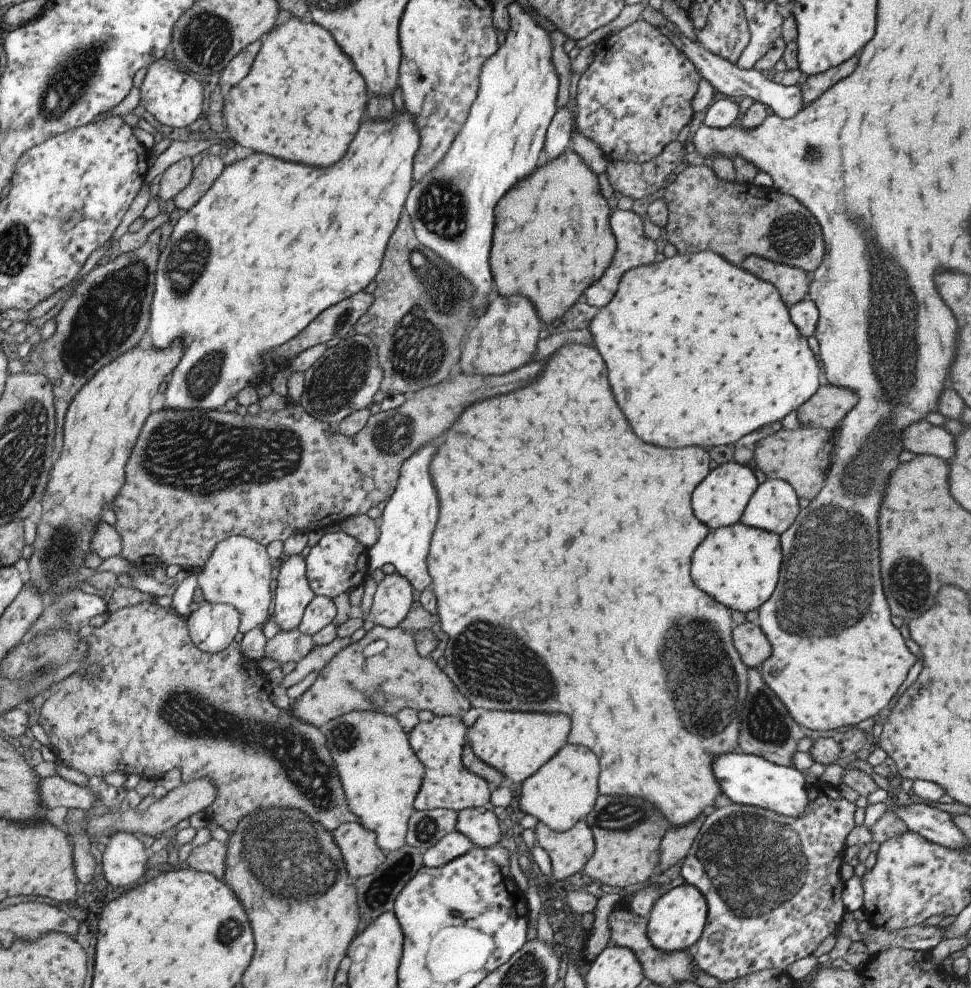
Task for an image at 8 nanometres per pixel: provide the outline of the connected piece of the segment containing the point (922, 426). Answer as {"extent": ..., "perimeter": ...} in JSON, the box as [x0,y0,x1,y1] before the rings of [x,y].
{"extent":[900,420,953,460],"perimeter":[[[919,420],[919,422],[903,428],[900,443],[904,450],[913,452],[915,455],[931,454],[937,458],[943,458],[943,460],[951,458],[951,452],[953,452],[951,436],[943,428],[931,426],[925,420]]]}

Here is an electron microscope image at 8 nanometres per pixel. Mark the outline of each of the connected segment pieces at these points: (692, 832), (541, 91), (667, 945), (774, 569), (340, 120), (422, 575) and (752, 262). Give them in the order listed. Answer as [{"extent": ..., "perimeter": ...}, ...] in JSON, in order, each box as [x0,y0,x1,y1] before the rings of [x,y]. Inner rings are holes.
[{"extent":[653,813,706,874],"perimeter":[[[701,813],[693,822],[687,822],[677,828],[667,828],[658,846],[658,866],[654,868],[653,874],[661,873],[687,854],[705,817],[706,814]]]},{"extent":[403,1,559,314],"perimeter":[[[517,1],[509,3],[506,6],[506,11],[508,14],[508,27],[505,38],[495,49],[495,52],[492,52],[491,56],[488,56],[483,60],[482,65],[480,66],[476,97],[469,107],[466,119],[463,121],[461,128],[455,133],[453,140],[447,147],[446,153],[442,156],[442,160],[439,160],[439,164],[435,164],[435,166],[431,168],[429,174],[420,176],[419,180],[412,183],[412,187],[408,192],[403,207],[403,212],[411,221],[413,232],[415,232],[415,238],[417,238],[423,246],[427,246],[427,248],[433,250],[435,254],[439,254],[439,256],[455,270],[459,270],[460,275],[463,276],[464,279],[467,278],[467,280],[471,282],[472,287],[475,288],[475,296],[473,296],[470,301],[474,308],[474,314],[477,311],[483,312],[486,309],[486,306],[490,301],[490,294],[495,289],[495,284],[491,284],[491,270],[489,270],[489,246],[491,246],[491,230],[493,230],[493,222],[495,222],[495,220],[493,220],[493,208],[495,208],[497,200],[499,200],[499,198],[501,198],[517,180],[521,180],[521,178],[525,178],[527,174],[531,174],[531,170],[537,166],[539,156],[541,156],[542,160],[546,130],[553,113],[556,111],[555,101],[559,84],[558,76],[551,60],[552,54],[549,33],[535,22],[533,17],[531,17],[532,12],[523,9]],[[443,190],[451,192],[451,198],[443,198]]]},{"extent":[646,883,706,951],"perimeter":[[[683,883],[662,894],[648,912],[646,935],[650,943],[659,950],[684,951],[702,933],[706,921],[706,904],[698,888]]]},{"extent":[691,523,782,613],"perimeter":[[[743,523],[716,528],[691,556],[691,580],[695,586],[729,610],[746,613],[761,606],[775,590],[782,550],[778,534]]]},{"extent":[221,16,367,166],"perimeter":[[[291,16],[285,22],[276,22],[276,25],[272,26],[271,30],[268,30],[261,38],[261,48],[255,55],[249,72],[243,76],[243,80],[239,80],[239,84],[235,84],[228,90],[221,114],[226,120],[229,139],[236,145],[249,148],[253,153],[265,152],[265,154],[271,154],[275,158],[289,160],[289,162],[301,162],[301,164],[309,164],[309,166],[329,166],[329,164],[337,162],[339,156],[343,156],[347,144],[351,142],[351,136],[357,132],[357,126],[361,122],[361,114],[365,108],[365,100],[367,100],[367,90],[365,90],[361,76],[351,66],[348,56],[343,56],[343,52],[337,48],[337,44],[333,44],[333,37],[327,32],[327,29],[312,21],[301,22],[297,17]]]},{"extent":[366,445,437,592],"perimeter":[[[425,445],[402,462],[394,491],[387,499],[378,520],[375,544],[366,552],[368,556],[367,575],[370,575],[376,568],[381,568],[383,564],[391,564],[395,572],[407,580],[411,588],[417,592],[429,588],[431,582],[426,567],[426,556],[433,534],[433,526],[437,520],[437,498],[435,498],[435,490],[427,474],[427,464],[433,452],[435,448]]]},{"extent":[740,255,810,308],"perimeter":[[[755,255],[745,257],[740,267],[759,280],[771,283],[787,308],[793,307],[807,294],[810,282],[806,272],[800,268],[774,263]]]}]

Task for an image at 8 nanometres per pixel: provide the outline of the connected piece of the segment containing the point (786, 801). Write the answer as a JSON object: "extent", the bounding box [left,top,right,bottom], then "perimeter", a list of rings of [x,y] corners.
{"extent":[711,751,808,817],"perimeter":[[[729,751],[711,756],[711,772],[721,794],[733,803],[764,808],[788,817],[804,811],[808,798],[804,789],[804,776],[793,767],[776,765],[763,757]]]}

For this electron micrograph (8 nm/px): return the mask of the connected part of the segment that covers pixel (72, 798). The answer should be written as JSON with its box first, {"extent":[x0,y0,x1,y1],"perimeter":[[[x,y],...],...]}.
{"extent":[38,774,96,810],"perimeter":[[[57,774],[43,777],[38,789],[42,806],[53,810],[61,806],[87,810],[93,806],[93,799],[96,797],[91,788],[76,785]]]}

